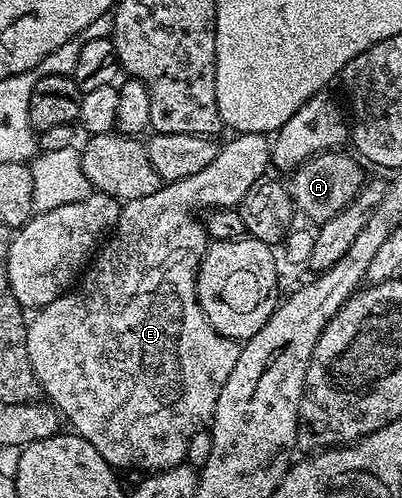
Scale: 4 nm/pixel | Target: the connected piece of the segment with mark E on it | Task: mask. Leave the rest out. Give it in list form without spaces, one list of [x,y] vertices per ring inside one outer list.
[[[237,133],[231,139],[233,141],[223,142],[220,145],[214,163],[209,163],[203,171],[198,171],[198,175],[186,175],[186,179],[161,184],[160,189],[154,191],[154,195],[146,195],[146,199],[123,202],[114,232],[103,242],[102,248],[95,254],[94,260],[87,266],[78,284],[69,288],[68,292],[58,299],[54,299],[54,303],[39,310],[33,316],[36,317],[33,321],[31,318],[27,322],[26,351],[30,355],[30,367],[38,379],[43,396],[60,410],[61,418],[67,424],[69,421],[73,425],[69,426],[76,436],[89,441],[94,451],[98,451],[98,455],[102,455],[113,467],[137,465],[138,468],[144,469],[143,471],[159,471],[181,464],[188,456],[190,439],[194,439],[198,430],[205,428],[211,422],[214,407],[218,403],[218,395],[222,395],[222,387],[226,387],[226,379],[230,379],[230,371],[234,371],[234,363],[238,363],[241,342],[214,331],[196,298],[196,276],[210,244],[205,222],[196,221],[196,212],[199,209],[211,211],[239,206],[246,191],[250,191],[256,180],[269,172],[272,147],[269,138],[262,133]]]

